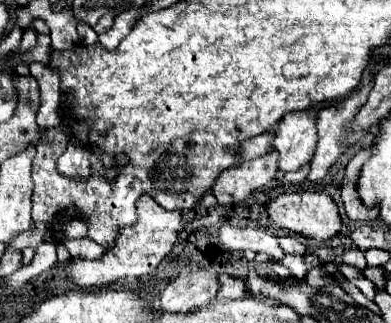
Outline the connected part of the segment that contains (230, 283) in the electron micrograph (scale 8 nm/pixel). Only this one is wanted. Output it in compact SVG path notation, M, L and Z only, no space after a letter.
M223 277L221 287L217 291L217 299L239 299L245 297L245 281L237 277Z

